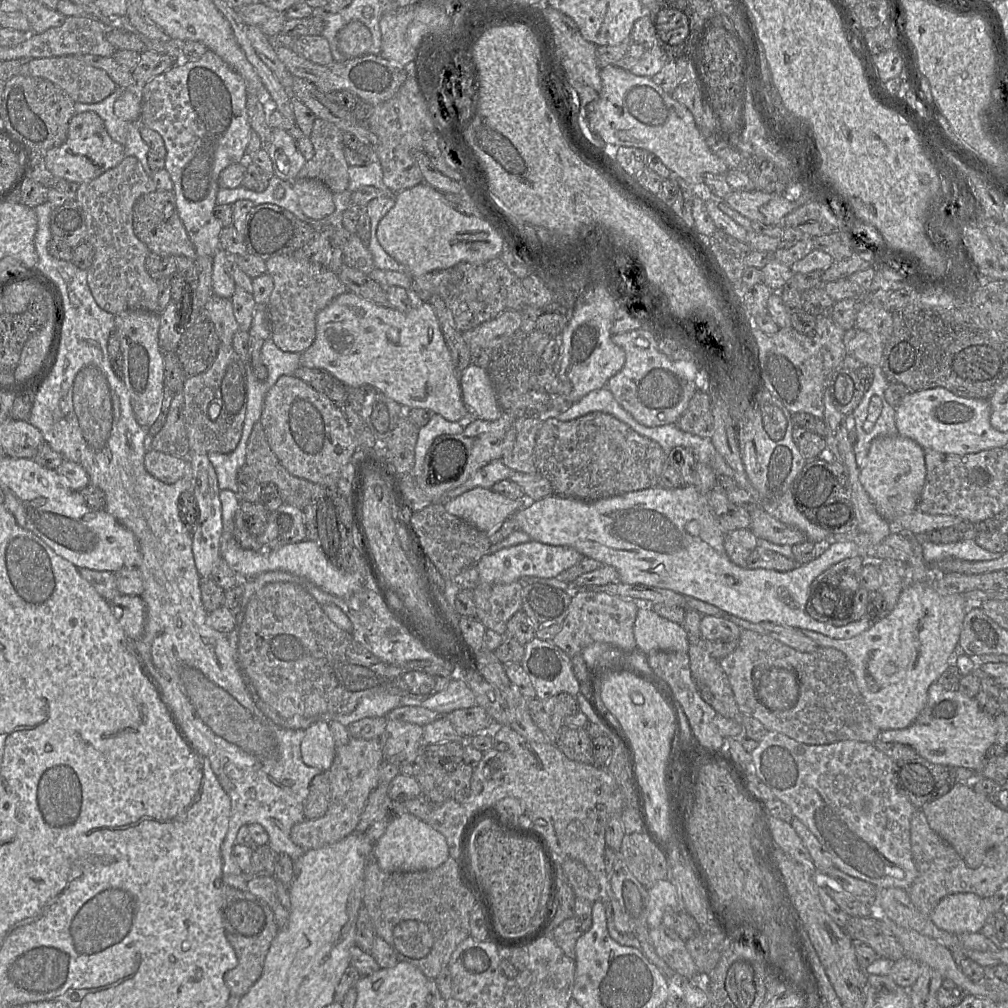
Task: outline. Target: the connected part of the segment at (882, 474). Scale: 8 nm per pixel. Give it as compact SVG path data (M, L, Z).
M882 436L870 445L866 464L860 470L860 482L868 493L878 514L885 519L891 531L896 518L917 510L925 484L926 465L924 449L914 440L902 436Z

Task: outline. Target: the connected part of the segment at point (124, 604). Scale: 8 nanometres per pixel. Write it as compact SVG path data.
M118 595L109 605L125 634L137 641L143 634L146 609L139 595Z

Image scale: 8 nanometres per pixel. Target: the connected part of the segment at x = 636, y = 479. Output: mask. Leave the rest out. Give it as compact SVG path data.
M591 412L570 421L538 417L543 423L536 437L534 461L537 472L550 482L553 494L596 501L658 486L668 454L614 416Z

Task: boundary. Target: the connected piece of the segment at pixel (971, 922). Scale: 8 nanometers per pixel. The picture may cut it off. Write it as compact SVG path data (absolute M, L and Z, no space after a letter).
M956 893L944 897L930 914L933 923L954 935L980 932L991 920L986 902L973 893Z

